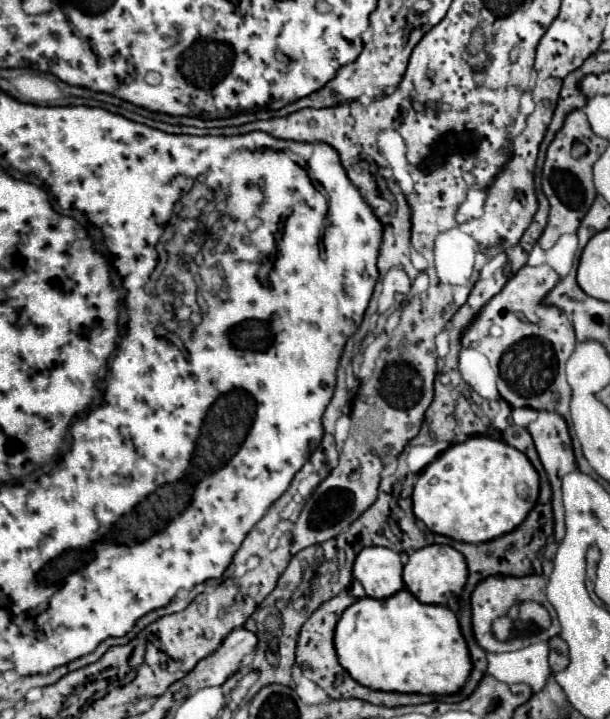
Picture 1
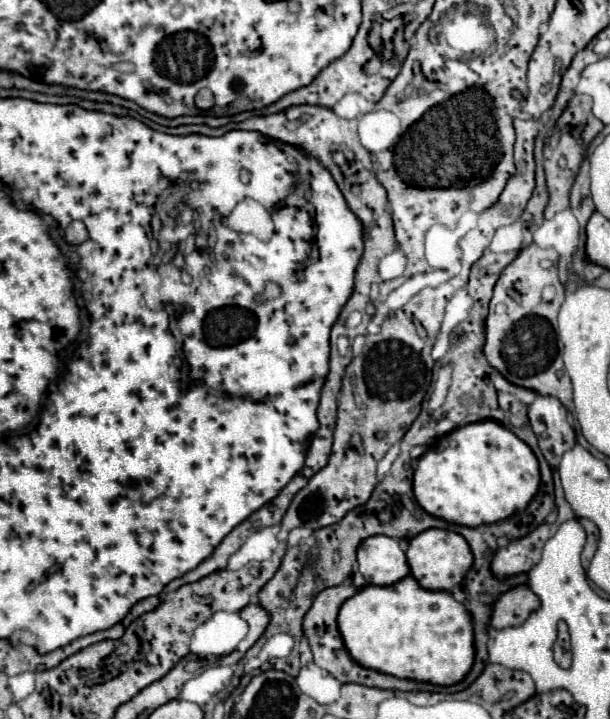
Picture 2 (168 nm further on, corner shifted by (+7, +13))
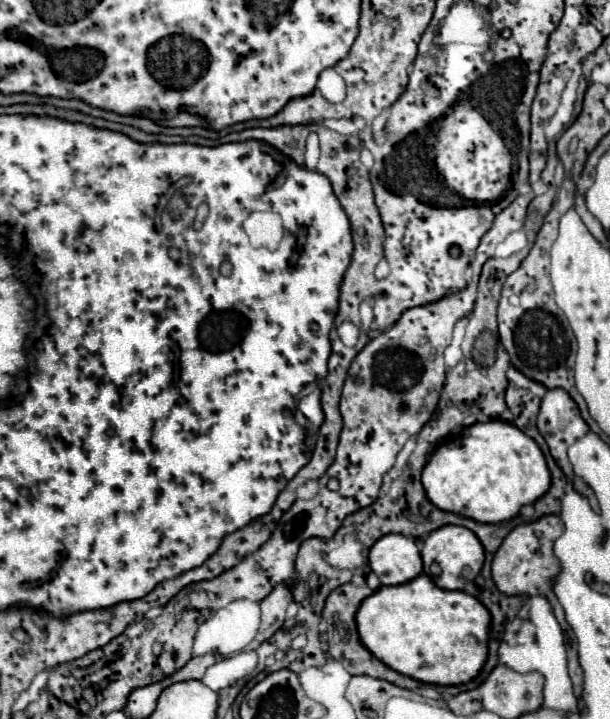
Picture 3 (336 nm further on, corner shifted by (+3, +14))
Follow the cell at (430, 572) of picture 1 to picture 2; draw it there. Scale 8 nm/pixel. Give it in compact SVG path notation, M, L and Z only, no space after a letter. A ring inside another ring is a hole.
M426 529L424 533L410 539L406 559L412 577L420 583L420 587L434 589L434 591L450 591L454 585L462 581L462 577L472 565L472 553L466 539L458 533L444 531L444 529Z

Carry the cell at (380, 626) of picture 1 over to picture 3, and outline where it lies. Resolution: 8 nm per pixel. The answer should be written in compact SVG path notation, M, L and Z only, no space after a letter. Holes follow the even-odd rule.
M426 574L400 586L380 586L356 614L362 644L392 670L426 684L466 684L488 658L490 612L478 598L442 590Z

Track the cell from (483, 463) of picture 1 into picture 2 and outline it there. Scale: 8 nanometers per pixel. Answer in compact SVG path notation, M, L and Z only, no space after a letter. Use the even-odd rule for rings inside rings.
M496 421L470 423L442 435L418 459L418 465L414 469L414 497L418 505L432 517L440 517L444 521L464 527L478 527L508 519L514 511L526 509L530 499L536 495L538 487L540 487L540 469L536 455L524 441L520 441L512 431L508 431Z

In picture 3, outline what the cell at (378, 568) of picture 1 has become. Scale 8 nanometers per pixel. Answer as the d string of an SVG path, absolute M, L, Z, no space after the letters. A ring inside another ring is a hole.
M386 534L370 548L370 568L384 586L398 586L422 574L422 556L416 540Z

